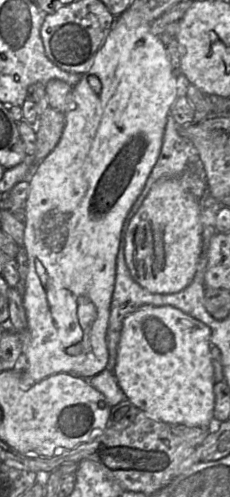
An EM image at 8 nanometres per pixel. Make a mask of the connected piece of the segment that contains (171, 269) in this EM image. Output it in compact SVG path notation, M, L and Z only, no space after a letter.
M179 179L156 181L131 219L124 255L133 280L150 293L175 294L193 280L201 253L202 206Z

